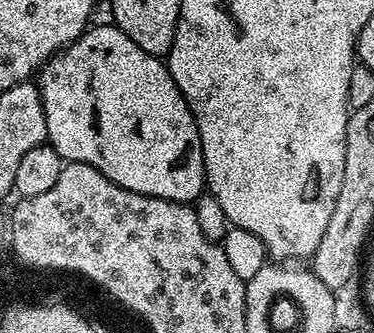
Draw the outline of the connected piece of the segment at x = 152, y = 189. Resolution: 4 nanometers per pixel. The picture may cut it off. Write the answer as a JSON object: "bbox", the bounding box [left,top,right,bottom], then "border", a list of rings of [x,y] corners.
{"bbox":[37,25,205,204],"border":[[[114,25],[94,27],[84,31],[82,37],[63,48],[48,63],[44,63],[38,72],[37,86],[39,95],[43,98],[49,144],[53,149],[57,149],[59,156],[67,163],[93,165],[93,169],[97,169],[97,173],[105,173],[105,177],[109,177],[109,181],[121,185],[121,189],[129,189],[133,193],[141,193],[149,197],[172,199],[175,203],[194,204],[196,202],[194,199],[199,194],[204,194],[205,191],[205,165],[201,153],[201,137],[197,133],[197,121],[187,107],[181,89],[177,89],[177,81],[173,81],[171,71],[160,56],[145,53],[145,49],[141,49],[141,45],[133,45],[133,41],[129,41],[129,37],[125,37],[125,33],[119,27]]]}

